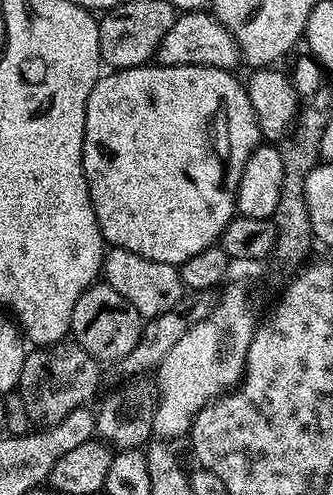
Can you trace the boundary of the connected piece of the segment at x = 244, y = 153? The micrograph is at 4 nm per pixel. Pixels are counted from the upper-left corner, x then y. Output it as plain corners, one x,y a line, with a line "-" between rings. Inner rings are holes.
145,64
105,73
96,81
86,104
82,164
88,181
90,200
94,204
94,216
109,247
129,250
138,256
146,256
146,260
158,260
162,264
170,264
178,268
183,262
190,260
190,256
198,256
198,252
219,243
226,224
230,224
230,220
237,213
236,193
238,184
242,180
242,168
262,142
254,108
250,108
247,85
241,79
239,82
236,76
231,70
219,70
209,66

